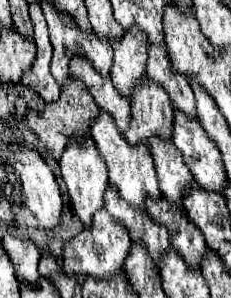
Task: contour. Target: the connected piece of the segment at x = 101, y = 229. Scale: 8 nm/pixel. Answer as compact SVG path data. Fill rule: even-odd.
M103 209L103 211L97 211L97 215L93 215L93 223L89 229L83 229L81 233L77 233L73 239L65 243L63 269L67 271L67 275L75 277L77 281L83 281L87 275L97 279L107 279L121 267L121 263L125 261L125 255L129 253L129 247L131 247L131 239L127 229L115 219L111 219L111 215Z

